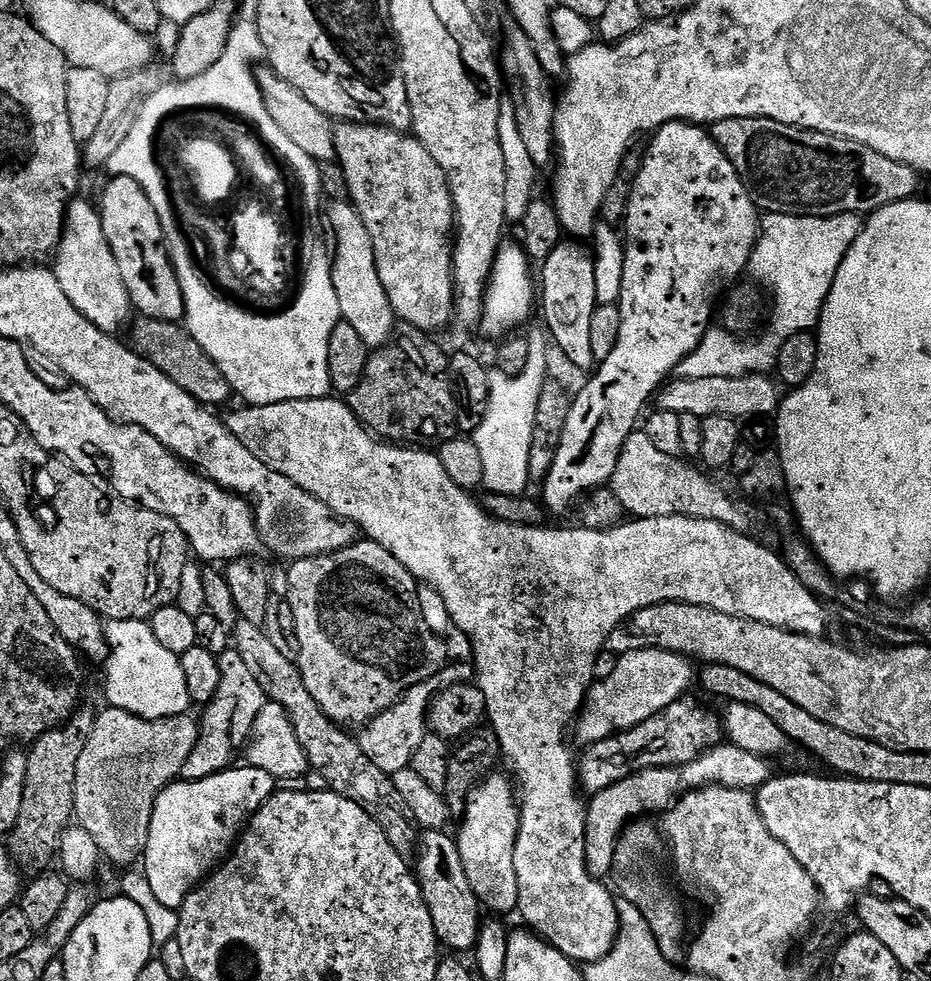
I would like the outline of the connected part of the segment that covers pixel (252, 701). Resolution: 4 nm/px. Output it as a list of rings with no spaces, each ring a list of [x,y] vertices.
[[[235,650],[223,652],[220,658],[220,681],[218,682],[218,694],[203,709],[204,720],[199,721],[200,737],[190,754],[186,758],[186,766],[182,766],[180,780],[201,780],[207,776],[213,776],[216,772],[223,772],[233,763],[236,751],[247,745],[248,738],[252,734],[252,727],[256,724],[256,718],[262,706],[266,703],[266,697],[262,686],[254,682],[254,674],[250,674],[246,662]]]

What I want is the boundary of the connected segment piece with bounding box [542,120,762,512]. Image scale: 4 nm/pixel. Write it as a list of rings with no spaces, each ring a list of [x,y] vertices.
[[[675,120],[673,124],[664,124],[662,127],[657,128],[651,140],[652,145],[646,148],[644,152],[644,165],[640,167],[639,172],[636,173],[636,180],[632,183],[628,214],[622,221],[624,273],[622,274],[622,294],[618,301],[618,307],[622,314],[622,326],[618,330],[618,342],[614,346],[614,350],[610,350],[608,357],[599,361],[598,367],[591,373],[593,376],[589,378],[588,385],[580,393],[575,393],[572,409],[566,418],[566,426],[562,430],[562,442],[558,442],[558,454],[554,454],[554,462],[550,466],[548,476],[542,482],[542,488],[544,488],[542,504],[547,511],[549,508],[552,512],[564,512],[576,499],[577,503],[585,494],[597,488],[603,488],[611,481],[614,470],[618,466],[618,458],[620,457],[622,446],[641,419],[640,411],[647,406],[648,399],[651,396],[653,399],[657,395],[658,389],[675,373],[676,367],[698,347],[702,342],[702,338],[708,335],[708,329],[713,323],[712,307],[715,306],[716,299],[718,299],[718,304],[725,289],[733,282],[736,282],[731,282],[731,280],[738,279],[742,274],[745,275],[752,257],[752,251],[756,245],[756,239],[760,237],[762,216],[756,207],[756,203],[752,200],[752,193],[742,182],[738,170],[734,170],[730,158],[726,158],[726,154],[718,146],[718,142],[714,142],[711,131],[707,127],[698,124],[685,124],[683,120]]]

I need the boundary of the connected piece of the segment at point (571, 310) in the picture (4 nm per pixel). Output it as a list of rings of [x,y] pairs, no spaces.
[[[562,242],[539,265],[538,300],[544,303],[544,324],[547,335],[560,347],[560,352],[576,368],[591,369],[597,363],[590,350],[590,318],[597,308],[594,294],[594,258],[580,242]]]

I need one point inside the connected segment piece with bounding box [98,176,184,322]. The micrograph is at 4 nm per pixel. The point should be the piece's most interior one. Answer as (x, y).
(135, 235)

